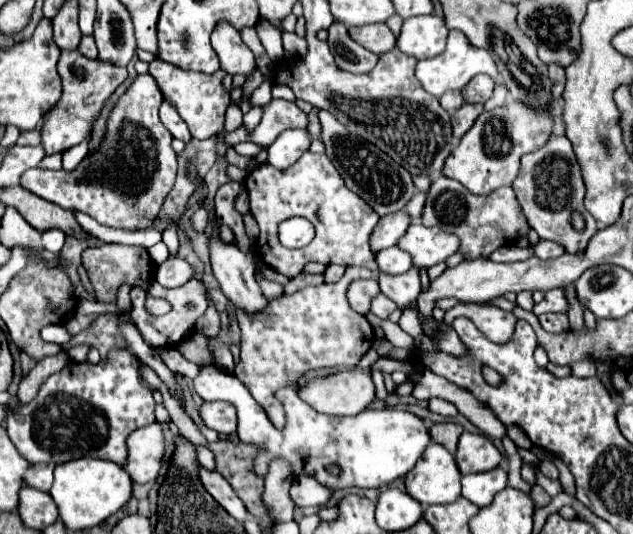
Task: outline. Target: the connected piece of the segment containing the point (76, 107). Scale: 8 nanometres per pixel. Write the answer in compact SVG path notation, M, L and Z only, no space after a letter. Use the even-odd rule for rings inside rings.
M65 50L61 52L59 64L57 64L59 76L63 80L63 96L61 100L55 104L55 108L51 108L45 118L43 118L43 128L41 128L41 142L43 142L43 150L45 154L55 154L55 152L63 152L69 150L71 146L79 144L91 128L91 120L95 120L107 100L107 96L111 96L115 92L115 88L127 78L127 68L123 66L115 66L111 62L103 62L103 60L95 60L95 58L87 58L83 56L79 50ZM71 66L83 66L85 68L85 76L83 80L77 80L71 74Z

